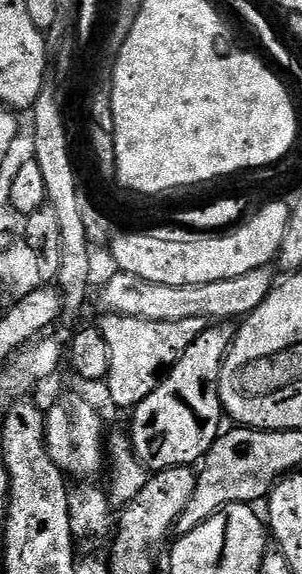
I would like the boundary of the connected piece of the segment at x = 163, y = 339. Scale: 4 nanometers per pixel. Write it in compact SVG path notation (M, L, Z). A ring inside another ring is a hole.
M104 313L102 317L97 325L105 336L105 344L109 344L109 372L105 387L112 404L127 411L138 406L159 387L168 370L181 360L185 348L189 348L189 344L193 344L193 340L197 340L209 325L205 318L158 322L145 318L122 318L120 314Z

